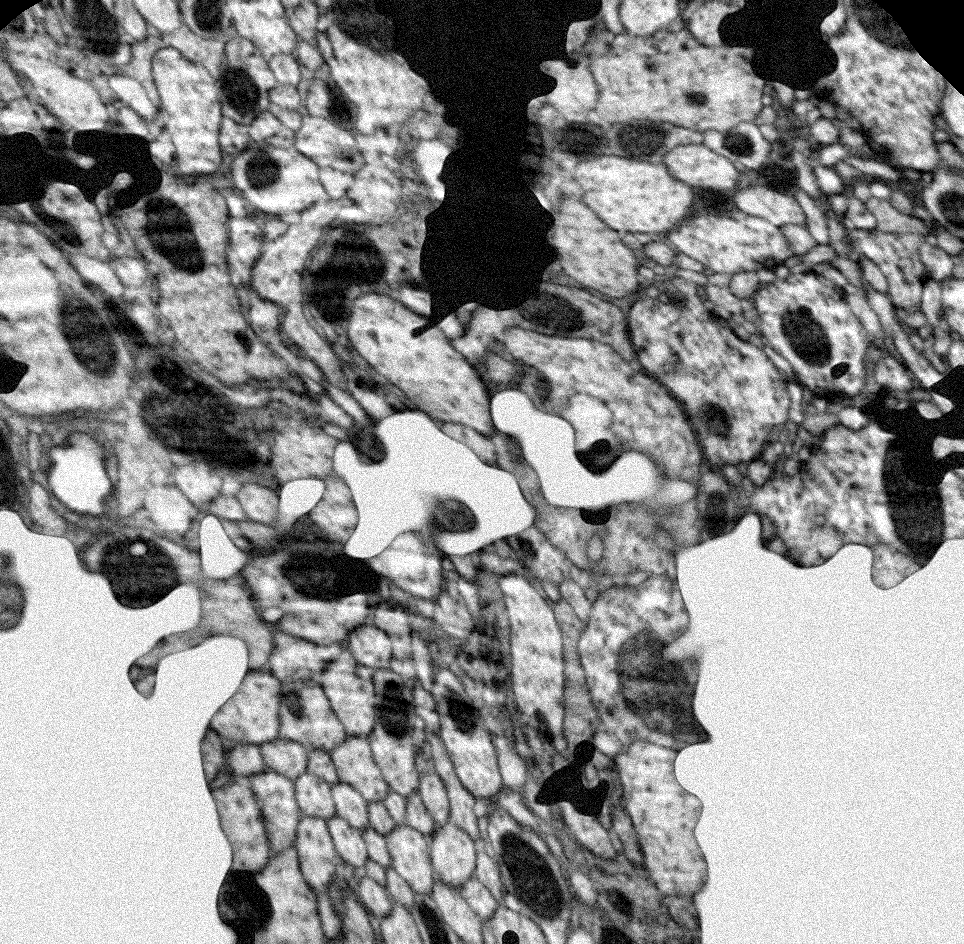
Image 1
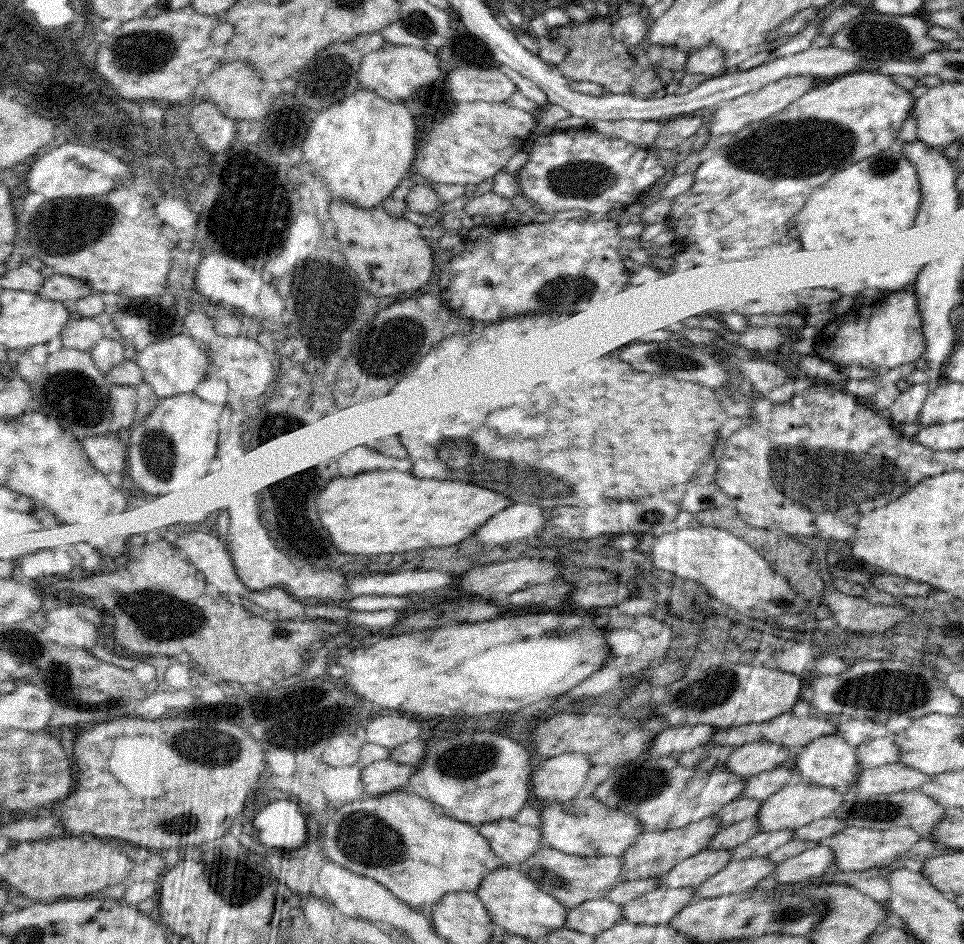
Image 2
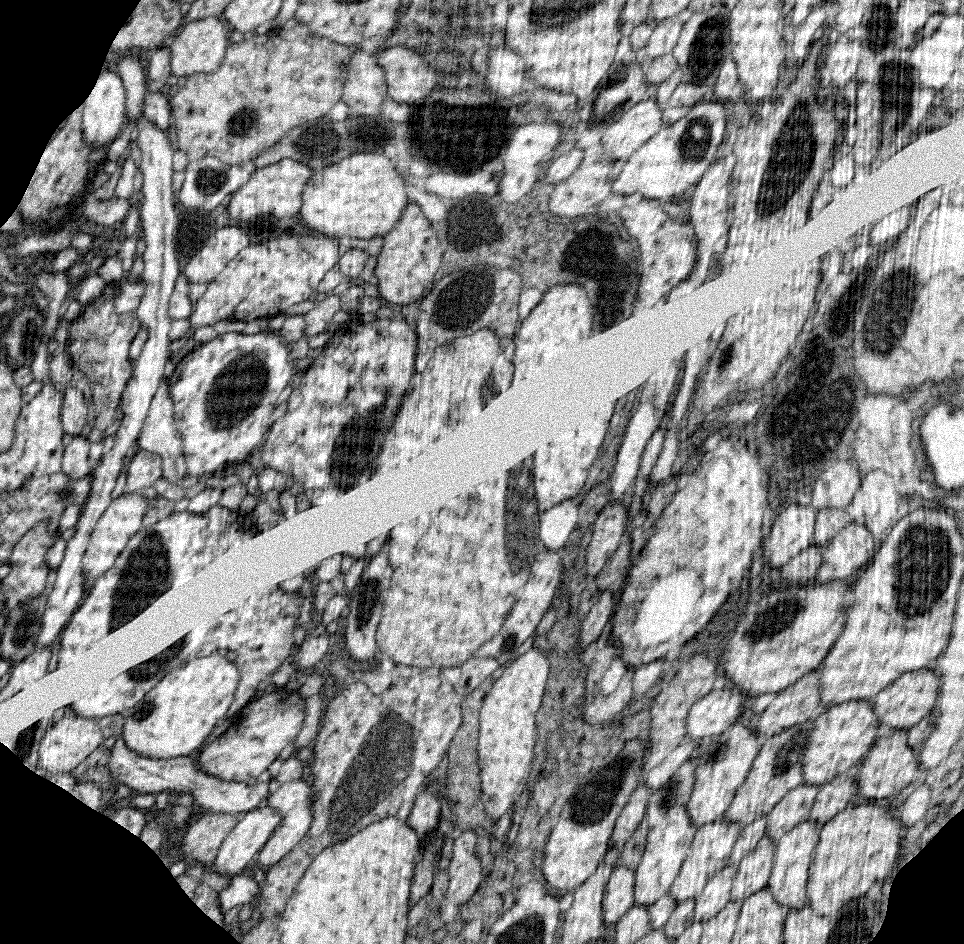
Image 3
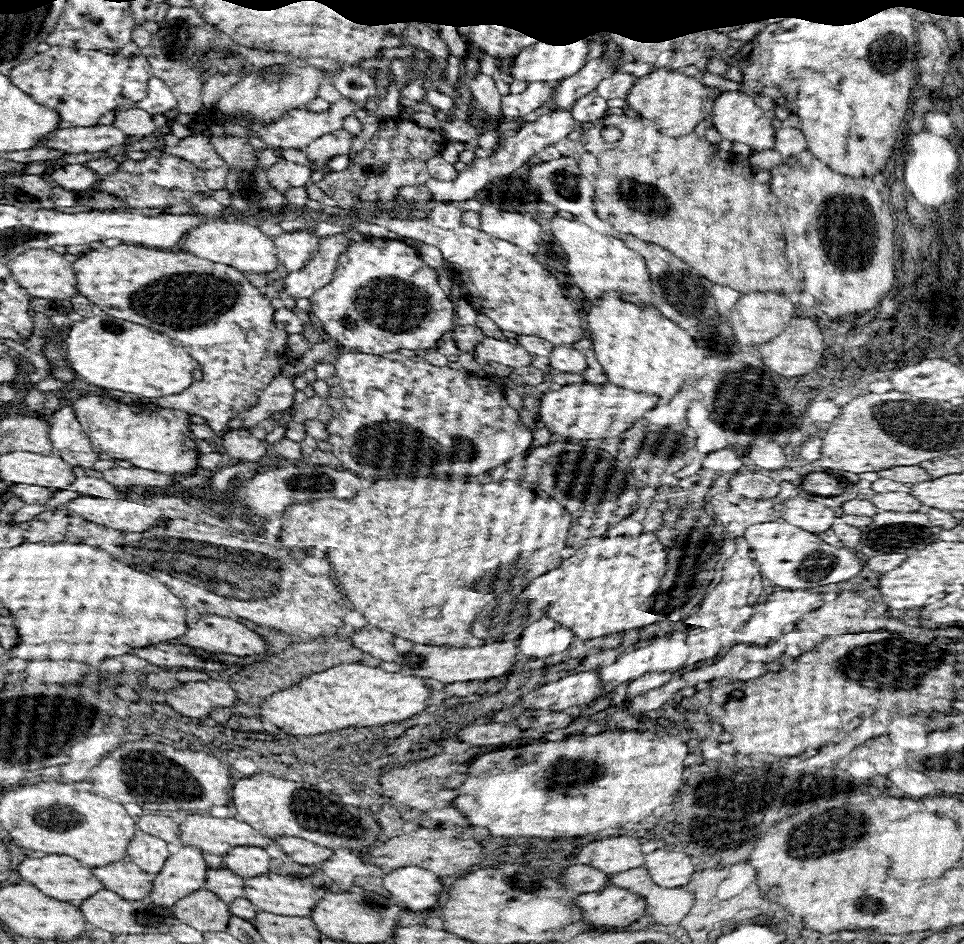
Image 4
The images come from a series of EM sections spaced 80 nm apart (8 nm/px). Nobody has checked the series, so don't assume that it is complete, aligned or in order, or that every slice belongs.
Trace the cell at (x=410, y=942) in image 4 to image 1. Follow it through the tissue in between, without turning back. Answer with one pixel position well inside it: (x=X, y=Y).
(x=293, y=661)

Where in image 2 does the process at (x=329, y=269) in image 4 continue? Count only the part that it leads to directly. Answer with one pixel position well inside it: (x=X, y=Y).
(x=645, y=134)

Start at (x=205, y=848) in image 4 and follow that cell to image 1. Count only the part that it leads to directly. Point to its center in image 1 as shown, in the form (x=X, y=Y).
(x=460, y=805)

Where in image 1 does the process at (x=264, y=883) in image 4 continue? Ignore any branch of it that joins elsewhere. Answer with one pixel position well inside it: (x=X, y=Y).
(x=394, y=716)

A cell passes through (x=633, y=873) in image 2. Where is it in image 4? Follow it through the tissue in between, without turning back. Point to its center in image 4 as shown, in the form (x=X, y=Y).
(x=301, y=939)

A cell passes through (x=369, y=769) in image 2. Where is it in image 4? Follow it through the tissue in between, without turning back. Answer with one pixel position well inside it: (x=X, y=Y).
(x=613, y=906)

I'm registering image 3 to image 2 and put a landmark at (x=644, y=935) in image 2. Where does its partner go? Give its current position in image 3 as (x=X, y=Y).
(x=788, y=854)

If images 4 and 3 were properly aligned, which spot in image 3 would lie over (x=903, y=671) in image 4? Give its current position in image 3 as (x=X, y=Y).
(x=803, y=148)

